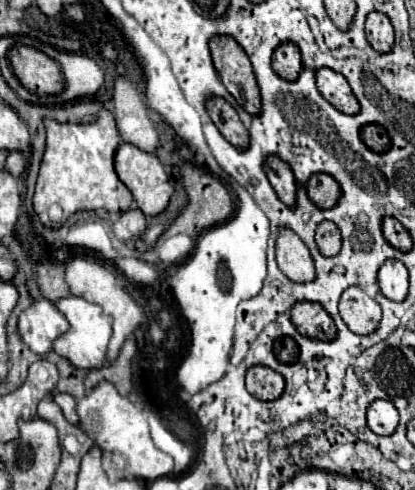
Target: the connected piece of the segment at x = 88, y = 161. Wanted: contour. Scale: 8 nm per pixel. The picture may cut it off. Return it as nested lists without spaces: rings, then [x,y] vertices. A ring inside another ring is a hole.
[[[103,107],[97,113],[97,119],[91,123],[59,123],[45,119],[45,129],[47,129],[47,147],[33,195],[35,213],[45,227],[57,229],[77,211],[107,209],[111,213],[123,213],[131,207],[133,195],[119,181],[113,169],[113,155],[121,143],[121,137],[117,133],[113,113],[107,107]],[[53,205],[59,205],[63,211],[63,217],[57,225],[49,217],[49,209]]]

